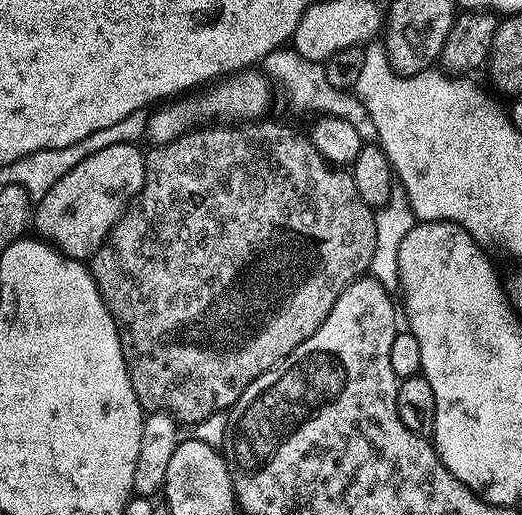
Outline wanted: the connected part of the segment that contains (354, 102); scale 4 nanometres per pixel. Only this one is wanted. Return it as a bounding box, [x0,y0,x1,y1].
[262,45,376,141]

